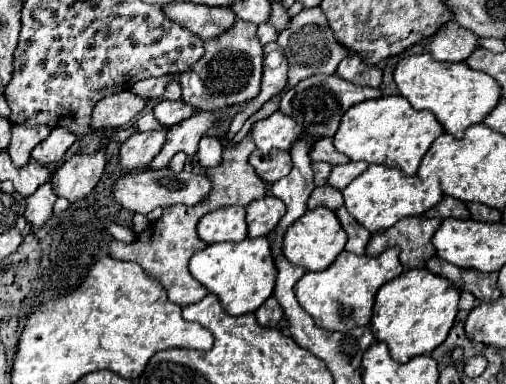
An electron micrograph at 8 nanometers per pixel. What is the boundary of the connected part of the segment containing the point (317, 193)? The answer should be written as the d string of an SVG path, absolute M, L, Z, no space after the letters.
M318 186L314 188L310 200L308 200L308 208L318 208L318 206L326 206L330 210L338 210L344 204L342 192L334 186Z

